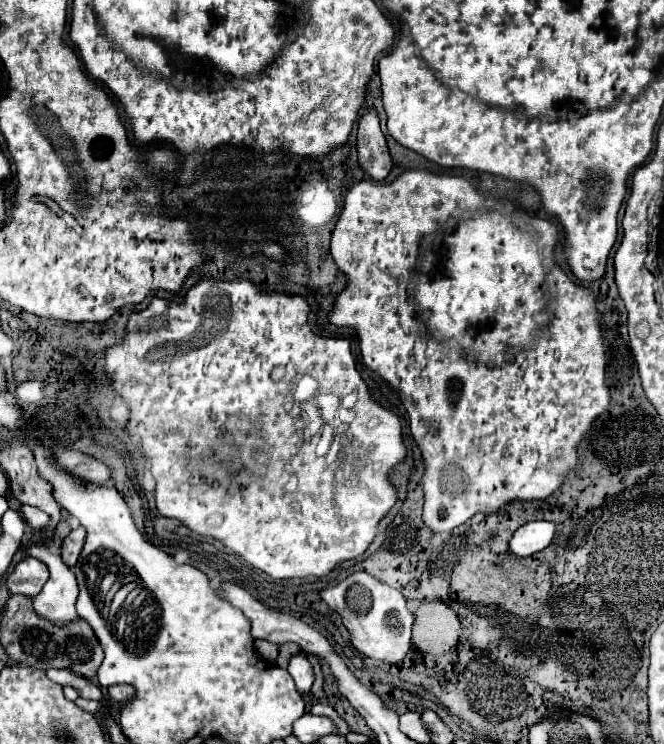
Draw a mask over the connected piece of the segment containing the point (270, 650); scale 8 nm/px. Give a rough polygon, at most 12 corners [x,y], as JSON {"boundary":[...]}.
{"boundary":[[257,640],[257,656],[267,662],[277,658],[277,644]]}

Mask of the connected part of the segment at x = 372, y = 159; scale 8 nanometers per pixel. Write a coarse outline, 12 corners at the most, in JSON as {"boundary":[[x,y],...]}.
{"boundary":[[365,108],[359,120],[359,166],[375,180],[391,170],[379,114]]}

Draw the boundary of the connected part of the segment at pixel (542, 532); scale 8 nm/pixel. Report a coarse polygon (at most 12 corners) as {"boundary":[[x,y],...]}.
{"boundary":[[529,522],[515,532],[509,550],[519,558],[545,550],[555,522]]}

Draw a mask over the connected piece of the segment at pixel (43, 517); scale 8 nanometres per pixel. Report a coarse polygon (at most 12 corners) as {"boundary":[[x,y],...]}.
{"boundary":[[23,506],[21,516],[33,530],[45,530],[49,516],[33,506]]}

